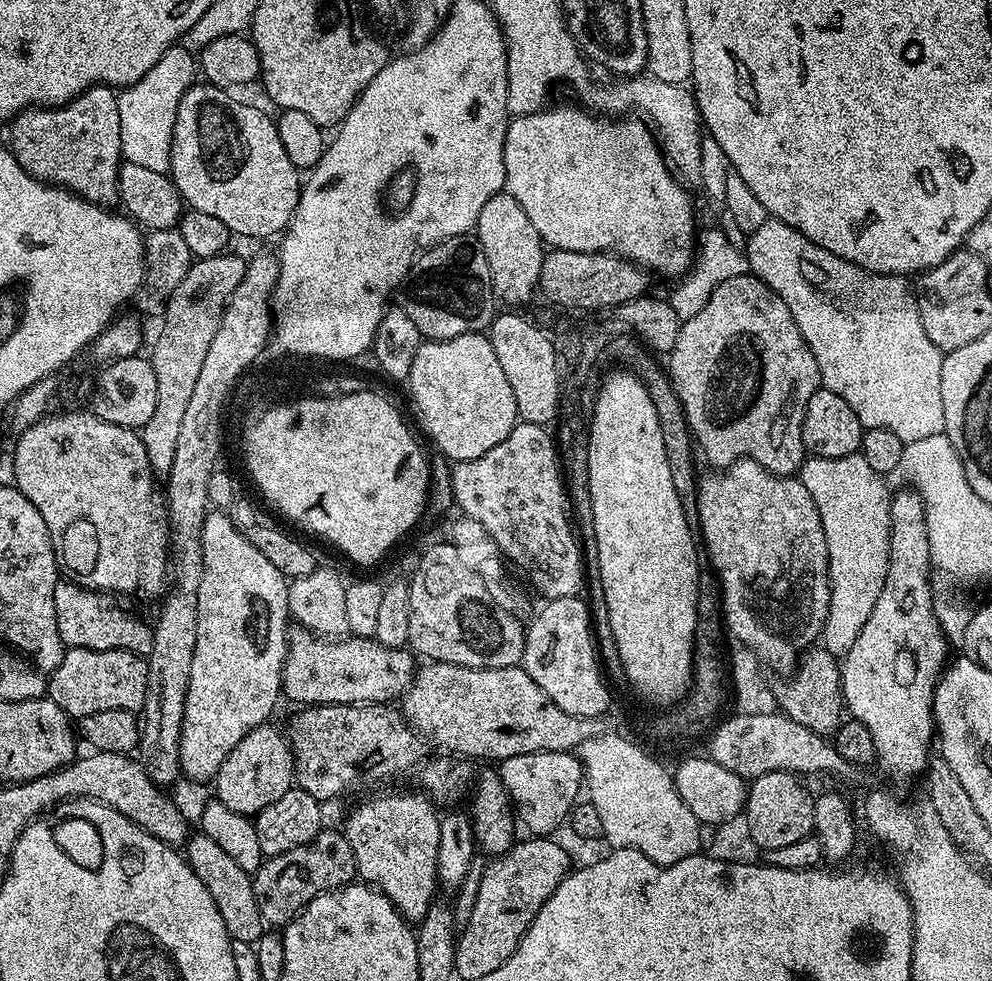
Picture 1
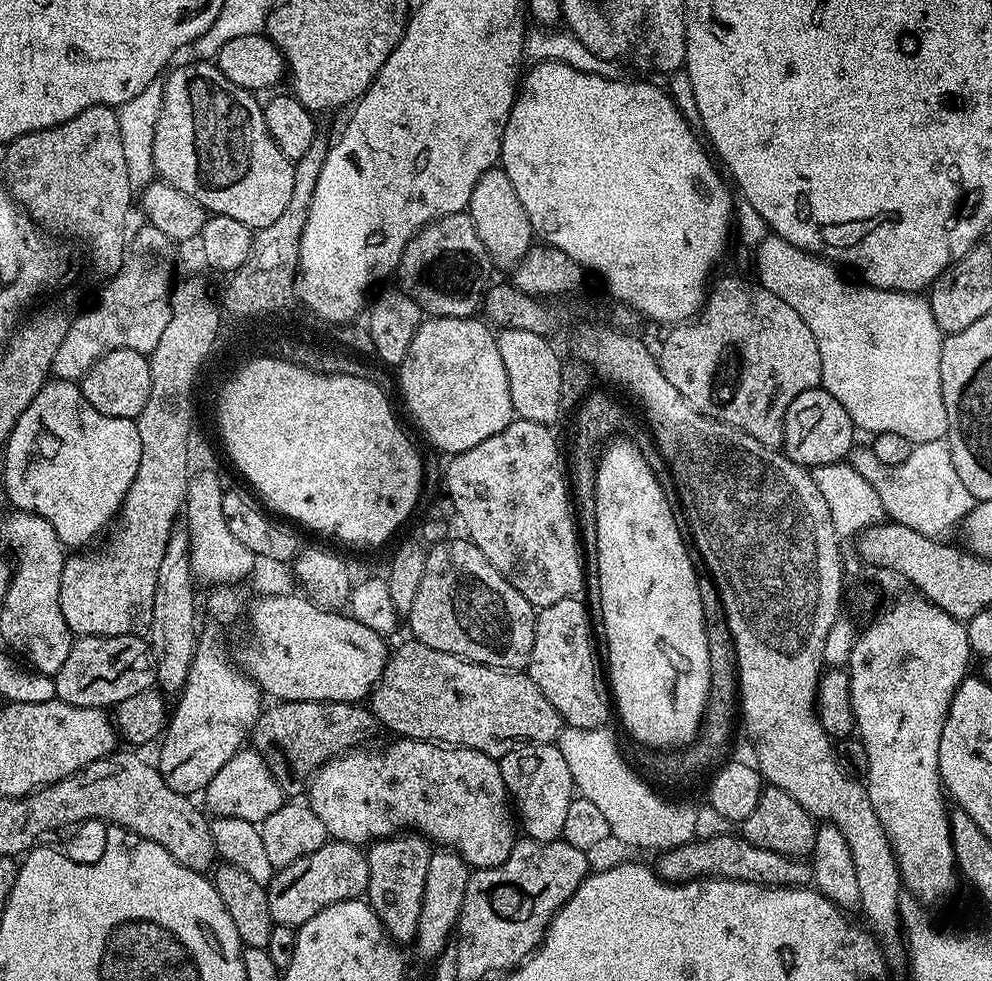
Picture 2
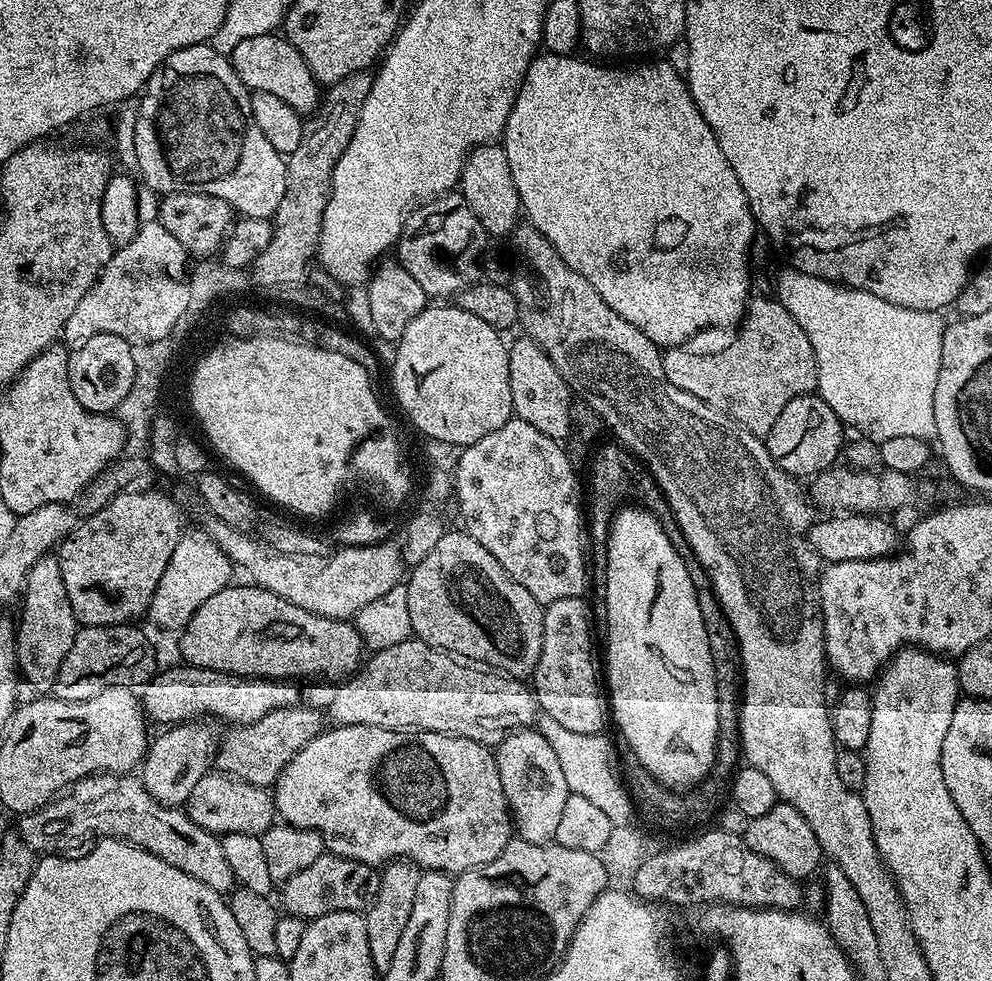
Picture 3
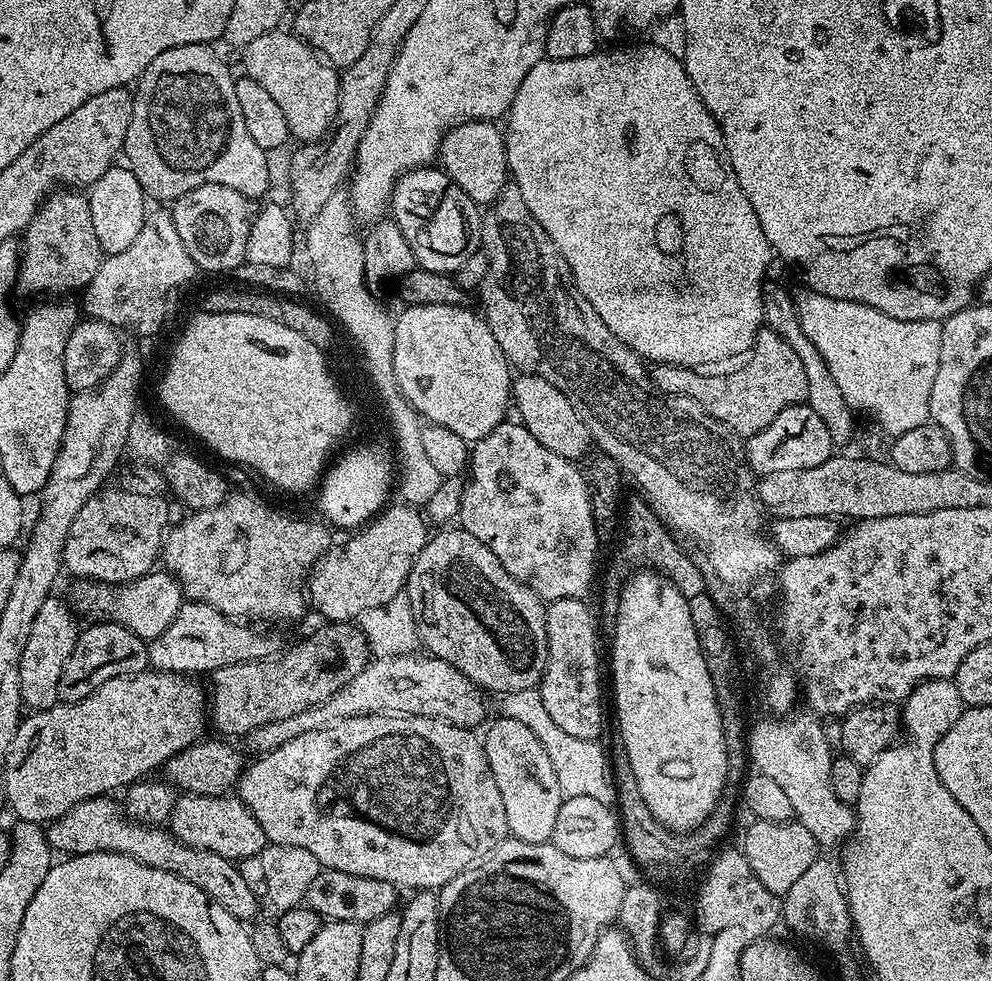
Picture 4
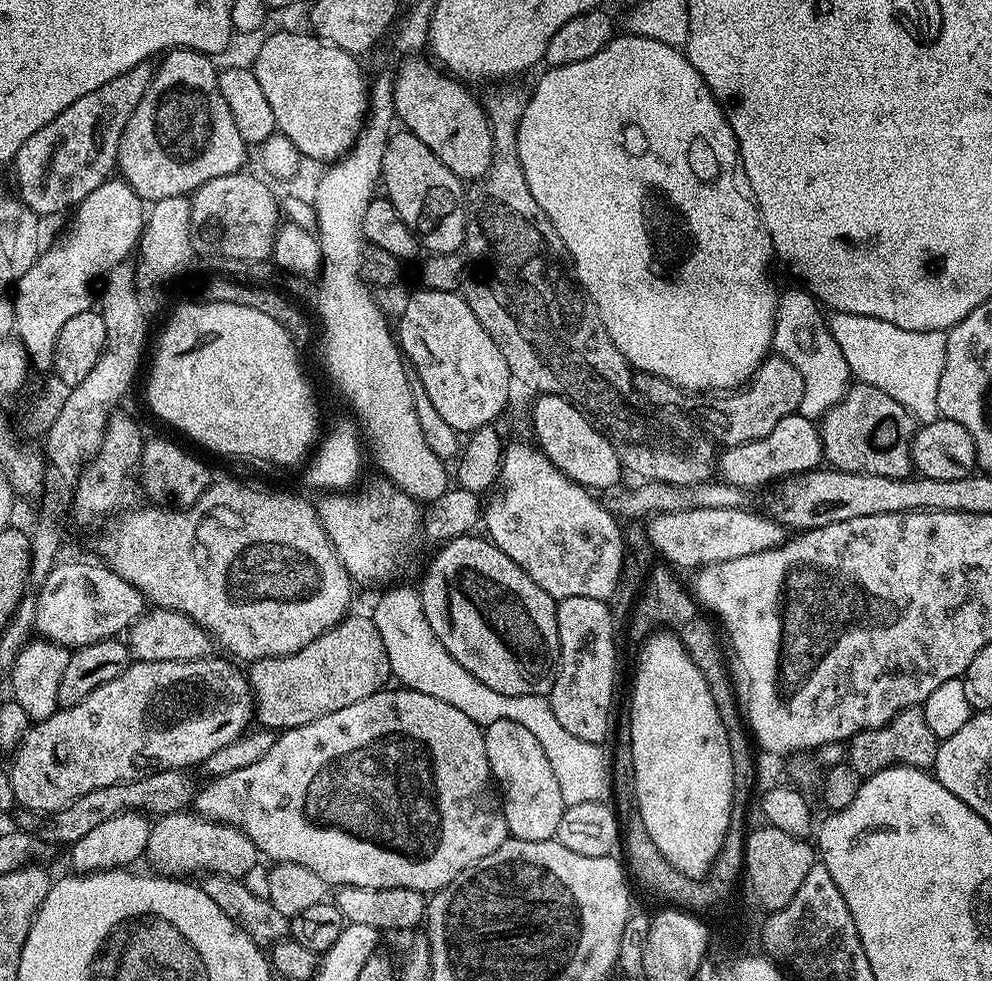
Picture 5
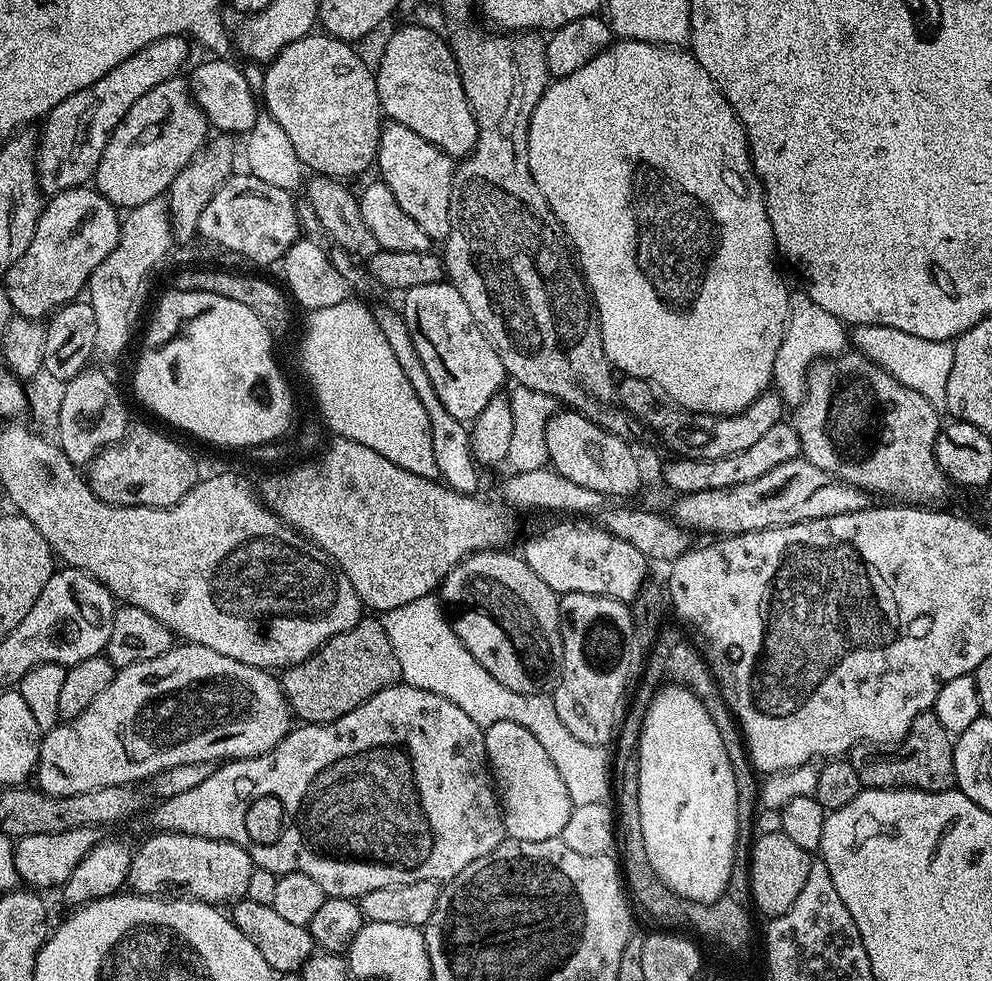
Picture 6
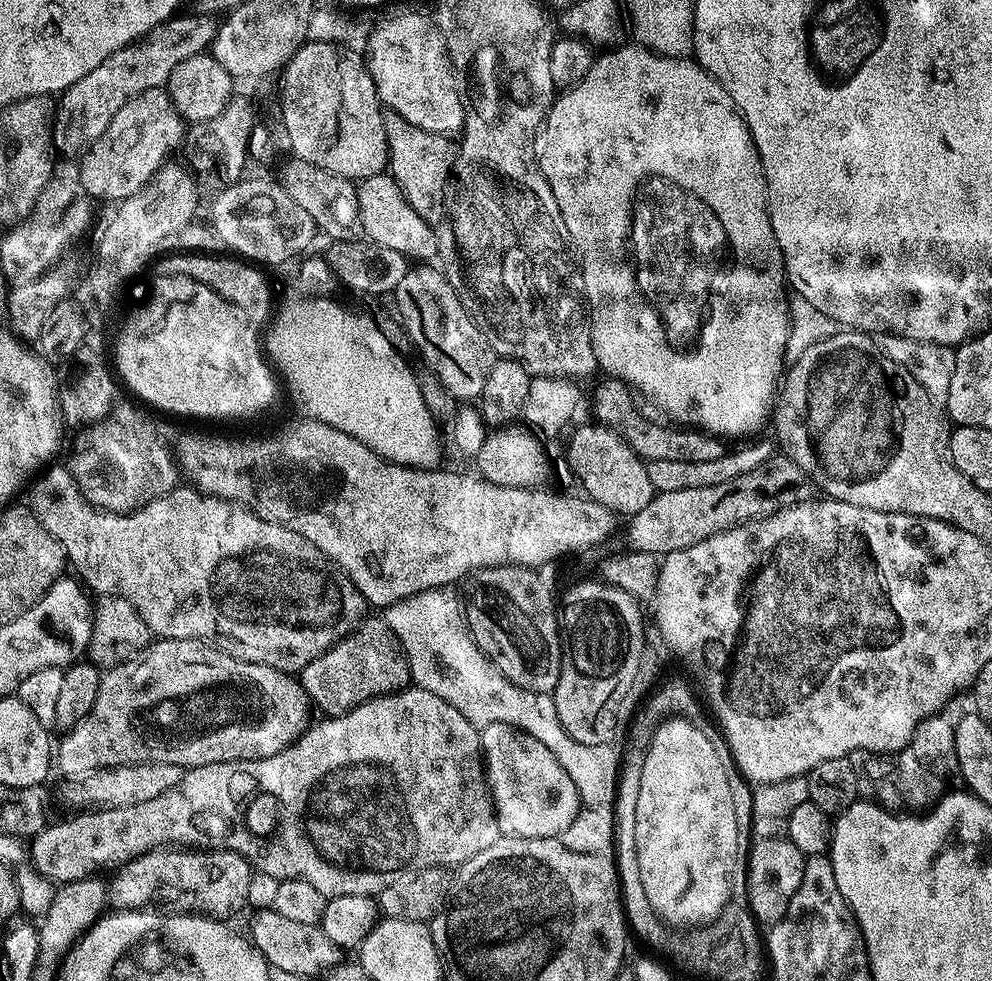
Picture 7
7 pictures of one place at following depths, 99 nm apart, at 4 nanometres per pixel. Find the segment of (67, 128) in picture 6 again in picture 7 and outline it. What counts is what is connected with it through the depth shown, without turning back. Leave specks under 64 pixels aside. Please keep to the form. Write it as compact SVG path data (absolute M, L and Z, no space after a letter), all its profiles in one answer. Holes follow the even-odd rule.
M189 12L189 16L177 14L170 17L139 40L122 46L122 50L114 50L114 54L110 54L106 62L94 66L86 78L78 78L78 82L59 93L52 128L52 142L59 151L61 148L66 155L73 157L83 153L93 140L98 139L102 130L106 130L110 118L114 118L114 114L118 114L118 110L130 102L130 98L149 92L152 88L161 89L178 62L186 62L186 58L199 56L211 47L221 21L207 12Z

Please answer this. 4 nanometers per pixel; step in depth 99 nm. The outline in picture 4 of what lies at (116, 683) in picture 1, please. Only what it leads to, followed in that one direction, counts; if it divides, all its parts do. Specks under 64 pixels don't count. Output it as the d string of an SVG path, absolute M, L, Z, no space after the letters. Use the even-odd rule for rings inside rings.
M96 622L88 629L81 631L74 642L74 651L70 654L70 659L66 666L62 666L62 678L58 681L58 694L61 701L65 704L76 704L82 698L94 694L98 686L110 682L110 678L119 676L137 676L139 672L149 671L148 646L146 641L138 634L134 634L126 626L114 624L111 622Z

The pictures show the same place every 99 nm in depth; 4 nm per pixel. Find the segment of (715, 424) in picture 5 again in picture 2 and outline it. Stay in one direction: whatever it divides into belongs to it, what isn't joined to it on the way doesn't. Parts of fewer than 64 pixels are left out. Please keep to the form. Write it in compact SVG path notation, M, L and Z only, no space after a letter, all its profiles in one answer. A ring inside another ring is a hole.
M728 276L717 284L715 281L702 315L691 322L669 327L672 329L661 342L660 352L658 348L658 363L662 374L666 374L666 382L670 382L670 386L674 386L674 390L678 390L678 394L703 416L723 420L758 438L762 446L779 449L784 443L784 419L786 410L790 410L790 402L806 390L821 387L822 354L818 354L818 342L814 334L810 334L810 326L802 322L798 310L778 298L778 294L766 290L763 284L752 280Z

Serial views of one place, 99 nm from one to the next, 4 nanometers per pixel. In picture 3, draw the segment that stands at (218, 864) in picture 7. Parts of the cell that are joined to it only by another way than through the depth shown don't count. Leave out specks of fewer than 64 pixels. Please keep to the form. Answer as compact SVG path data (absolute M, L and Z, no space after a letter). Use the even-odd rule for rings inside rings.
M215 770L209 771L195 784L186 811L194 822L198 822L198 826L202 826L202 830L214 832L219 837L230 836L233 832L261 837L274 823L274 800L269 789L259 788Z

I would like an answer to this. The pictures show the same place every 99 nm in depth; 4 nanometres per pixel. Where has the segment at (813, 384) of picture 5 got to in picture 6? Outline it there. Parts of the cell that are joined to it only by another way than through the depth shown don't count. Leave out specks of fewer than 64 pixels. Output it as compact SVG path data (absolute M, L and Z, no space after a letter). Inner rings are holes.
M793 291L789 295L788 321L785 324L782 346L774 358L772 371L773 387L787 409L794 410L805 397L807 372L812 365L817 360L841 355L847 346L848 330L843 321L830 314L828 310L822 310L822 306L814 302L807 291Z

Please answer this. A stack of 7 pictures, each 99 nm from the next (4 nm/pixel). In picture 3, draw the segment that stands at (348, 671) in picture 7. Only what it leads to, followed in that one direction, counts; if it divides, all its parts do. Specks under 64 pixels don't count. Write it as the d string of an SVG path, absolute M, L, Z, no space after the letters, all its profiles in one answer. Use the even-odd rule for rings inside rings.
M192 664L179 667L165 672L163 669L139 689L144 715L153 725L175 726L197 718L215 718L225 720L228 726L239 726L258 722L258 718L266 718L266 714L279 708L291 708L299 701L296 700L300 696L297 685L287 680L254 680L209 668L195 668Z

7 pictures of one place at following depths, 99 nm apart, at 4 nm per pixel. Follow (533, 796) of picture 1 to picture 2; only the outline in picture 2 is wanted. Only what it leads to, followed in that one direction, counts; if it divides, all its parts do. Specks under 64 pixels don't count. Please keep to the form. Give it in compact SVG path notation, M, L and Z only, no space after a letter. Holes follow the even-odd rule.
M555 743L519 744L499 757L498 763L519 827L520 824L524 827L523 835L543 844L561 839L566 826L566 809L574 798L574 785L570 766L566 766L566 758L562 758L559 747Z

